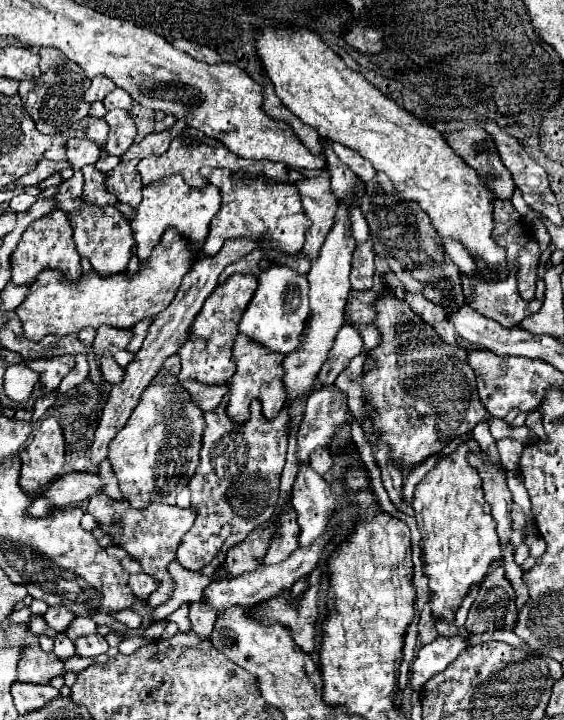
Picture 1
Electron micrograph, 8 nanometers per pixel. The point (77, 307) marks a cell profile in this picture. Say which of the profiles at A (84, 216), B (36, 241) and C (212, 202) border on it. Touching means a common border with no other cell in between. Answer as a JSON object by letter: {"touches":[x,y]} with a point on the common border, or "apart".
{"A":{"touches":[107,274]},"B":{"touches":[56,270]},"C":{"touches":[177,233]}}

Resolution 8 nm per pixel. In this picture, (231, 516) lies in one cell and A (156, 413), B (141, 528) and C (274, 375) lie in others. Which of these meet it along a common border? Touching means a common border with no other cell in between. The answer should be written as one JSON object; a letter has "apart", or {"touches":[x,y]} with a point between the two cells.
{"A":{"touches":[200,447]},"B":{"touches":[187,530]},"C":{"touches":[249,411]}}

